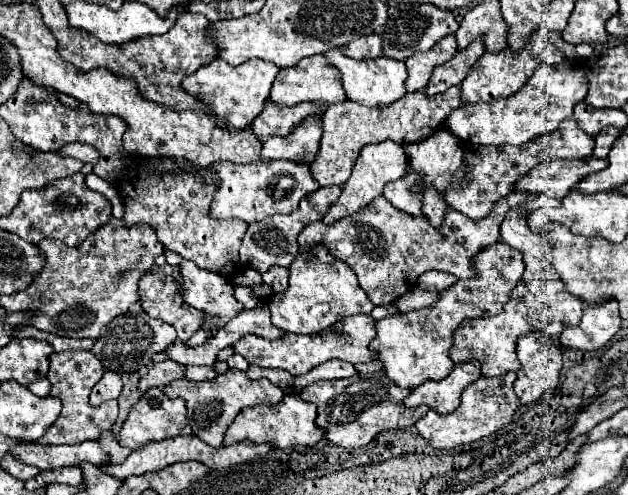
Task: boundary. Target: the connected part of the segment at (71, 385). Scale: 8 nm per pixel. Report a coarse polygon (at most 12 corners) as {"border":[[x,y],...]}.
{"border":[[91,351],[51,355],[51,397],[63,407],[36,443],[97,441],[117,401],[89,405],[103,365]]}

